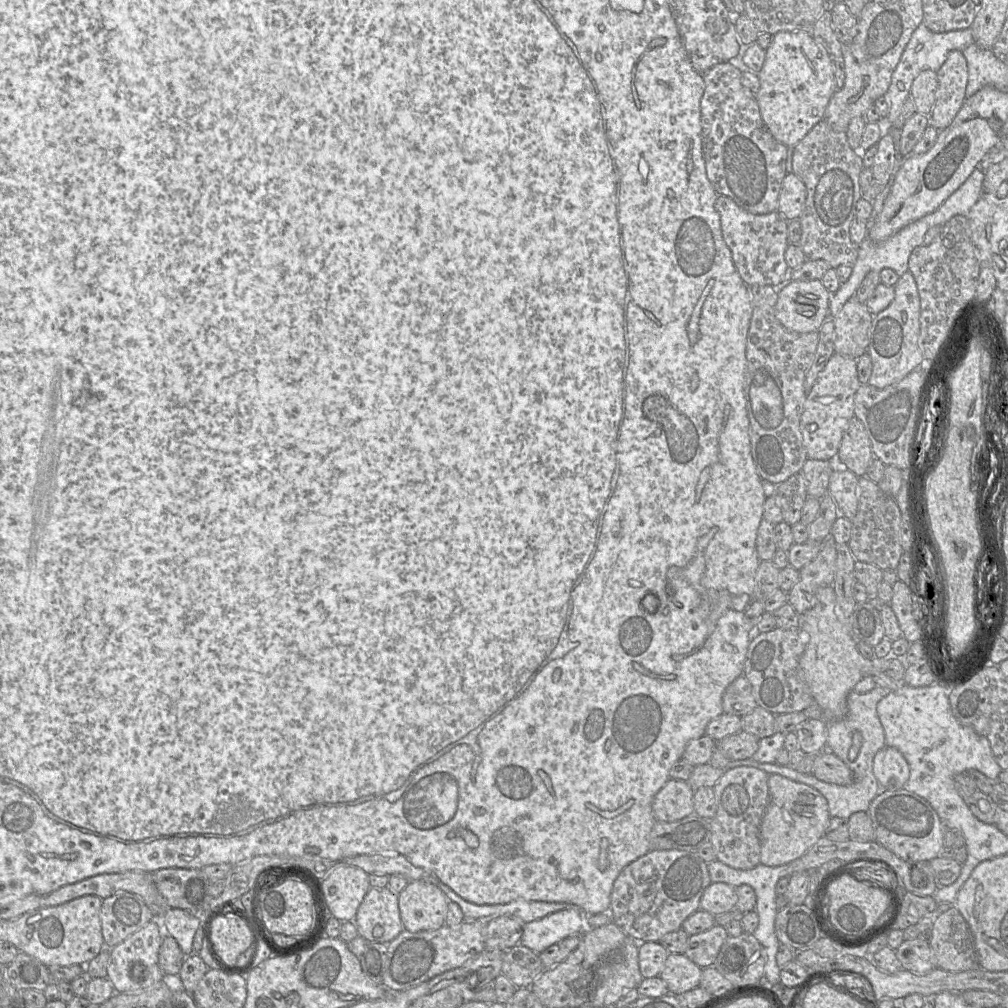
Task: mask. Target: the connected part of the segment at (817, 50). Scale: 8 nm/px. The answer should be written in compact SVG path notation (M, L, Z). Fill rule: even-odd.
M781 31L774 34L765 52L764 64L757 73L760 88L755 93L761 117L777 141L787 147L795 146L815 125L824 119L826 108L832 96L839 90L836 63L827 50L813 38L810 32L806 31Z

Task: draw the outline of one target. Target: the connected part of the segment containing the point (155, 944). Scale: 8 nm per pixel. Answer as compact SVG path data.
M153 919L123 942L110 949L107 978L112 982L115 993L144 990L163 979L164 974L158 963L162 938L158 921Z

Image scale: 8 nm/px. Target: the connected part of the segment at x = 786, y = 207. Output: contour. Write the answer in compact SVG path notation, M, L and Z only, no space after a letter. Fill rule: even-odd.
M793 172L782 181L777 211L786 219L798 218L805 206L807 190L804 182Z

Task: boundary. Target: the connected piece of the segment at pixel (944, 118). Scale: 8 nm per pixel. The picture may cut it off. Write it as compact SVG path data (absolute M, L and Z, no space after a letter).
M953 50L936 73L938 89L929 119L930 125L941 131L951 125L966 100L967 61L960 51Z

